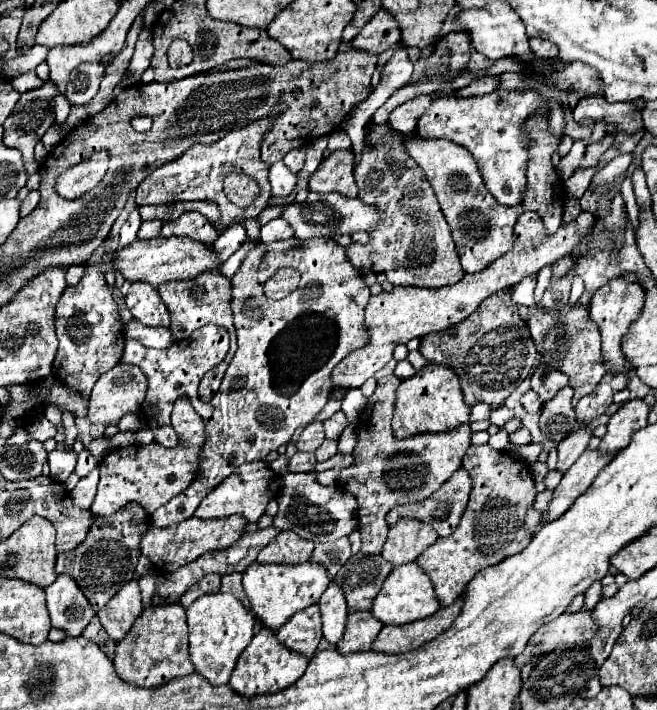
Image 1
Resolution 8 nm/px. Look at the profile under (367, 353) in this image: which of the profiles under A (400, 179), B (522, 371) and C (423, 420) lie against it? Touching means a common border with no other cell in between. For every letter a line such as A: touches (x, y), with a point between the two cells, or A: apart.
A: touches (446, 285)
B: touches (480, 303)
C: apart

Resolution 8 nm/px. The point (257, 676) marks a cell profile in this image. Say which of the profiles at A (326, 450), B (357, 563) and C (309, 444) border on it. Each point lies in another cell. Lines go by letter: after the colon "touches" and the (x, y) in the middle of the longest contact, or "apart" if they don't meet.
A: apart
B: apart
C: apart

